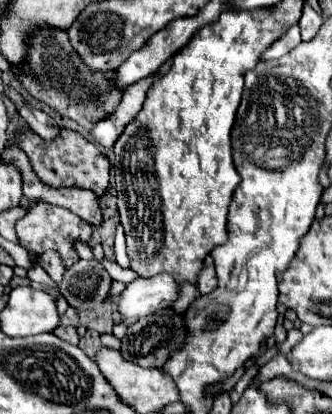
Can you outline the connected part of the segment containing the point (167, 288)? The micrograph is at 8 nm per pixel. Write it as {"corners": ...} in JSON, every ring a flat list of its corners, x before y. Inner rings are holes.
{"corners":[[169,273,149,279,135,279,119,297,119,313,125,319,141,319,159,309,171,307,179,297,179,285]]}

